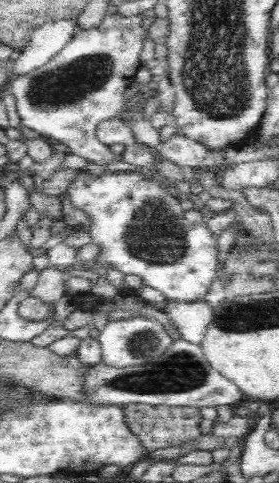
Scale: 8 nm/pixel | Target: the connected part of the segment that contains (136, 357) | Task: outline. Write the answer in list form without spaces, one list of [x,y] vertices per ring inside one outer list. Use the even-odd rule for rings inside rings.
[[[135,314],[129,319],[111,319],[98,335],[102,347],[102,361],[111,367],[127,367],[143,365],[163,355],[175,341],[157,320],[149,319],[143,315]]]

